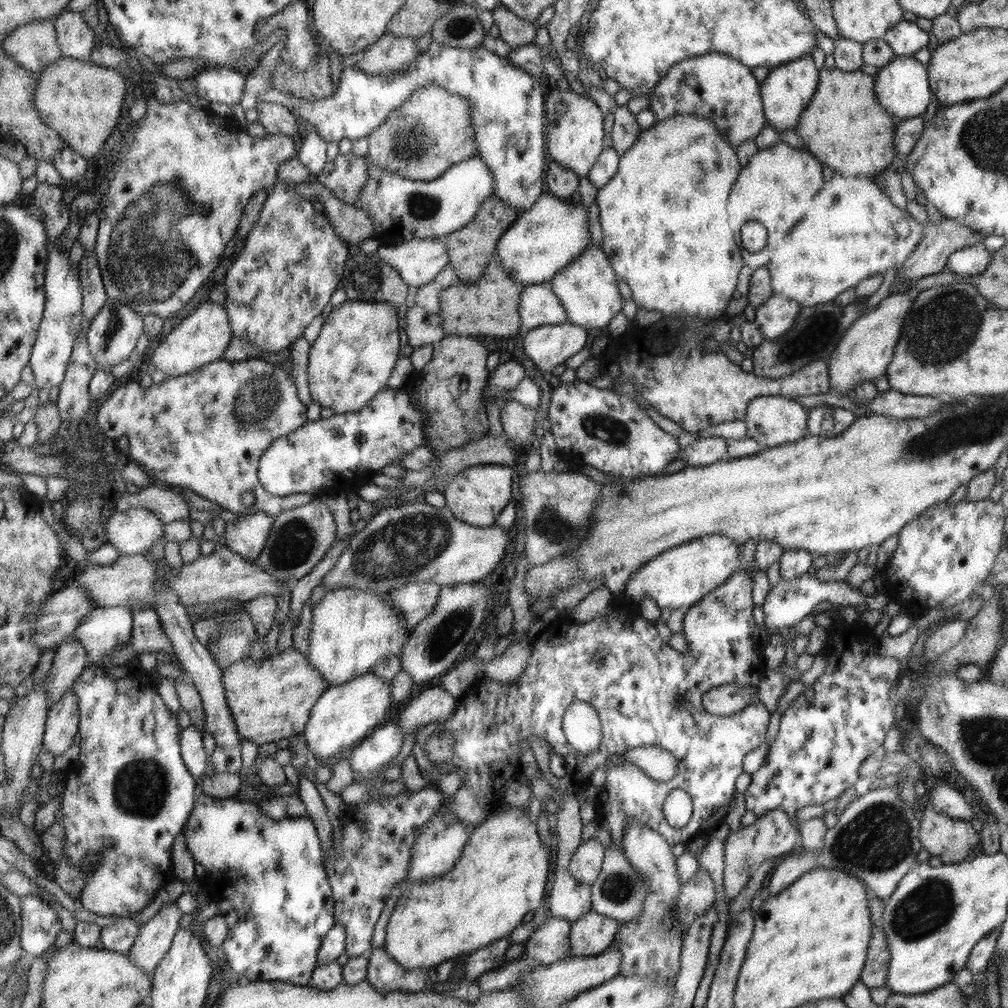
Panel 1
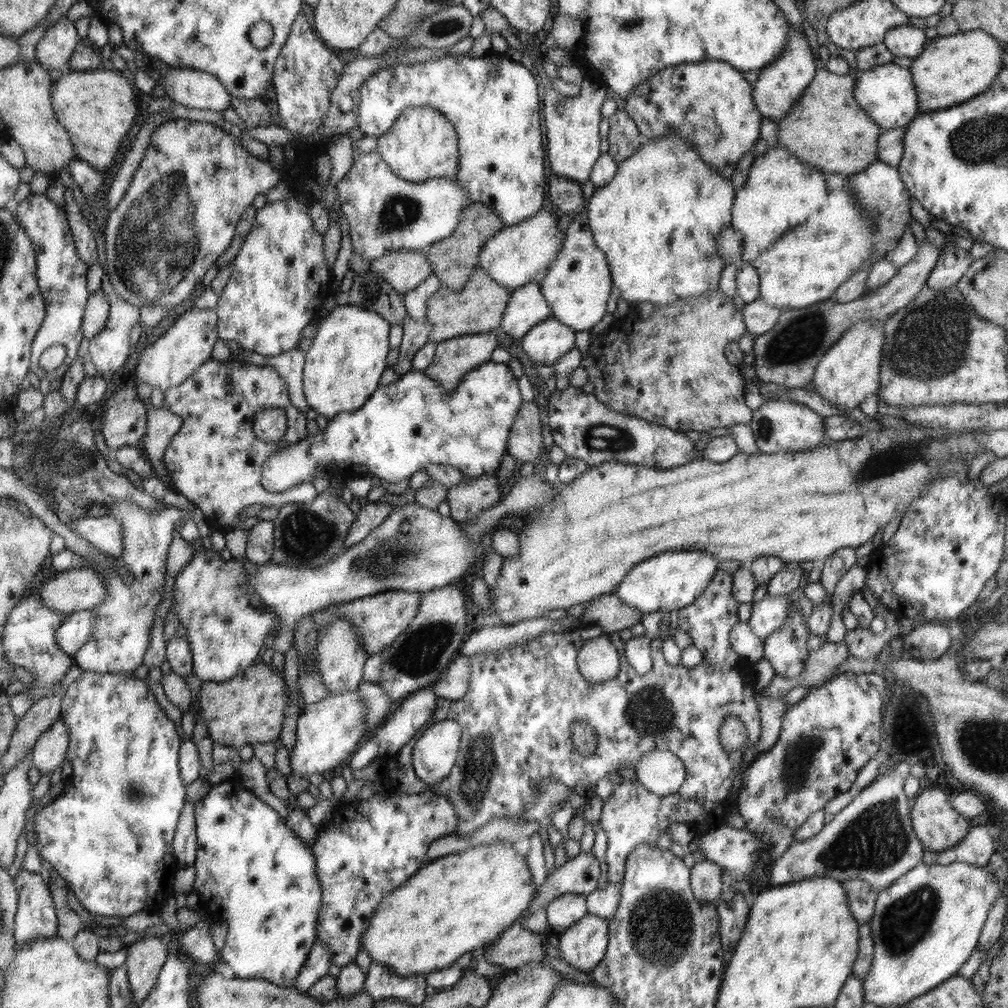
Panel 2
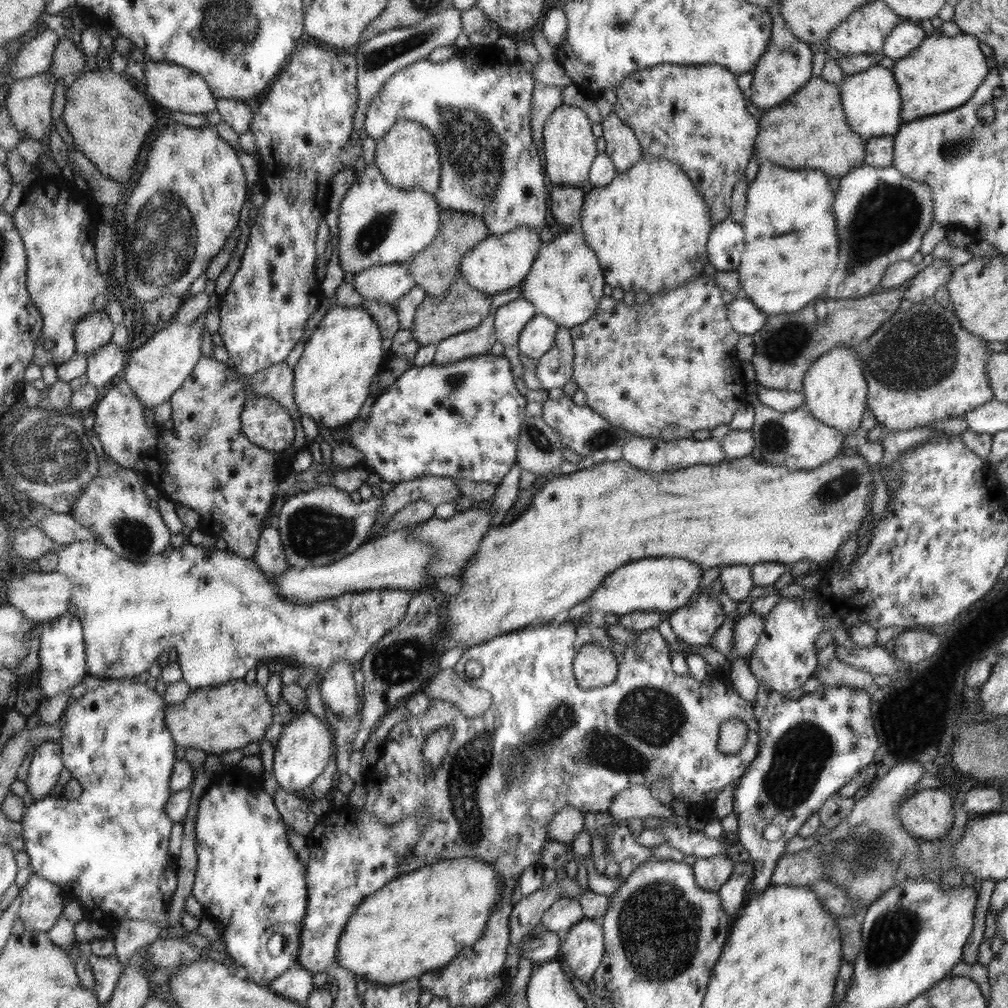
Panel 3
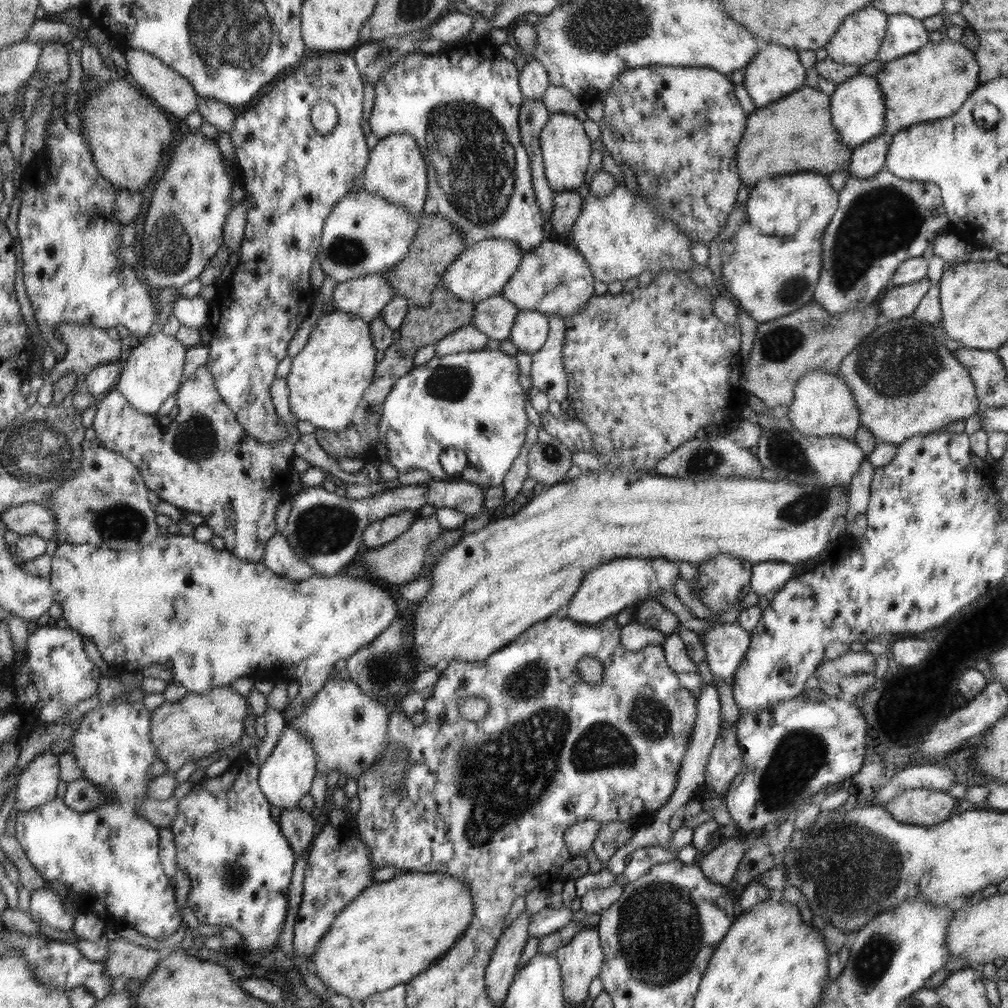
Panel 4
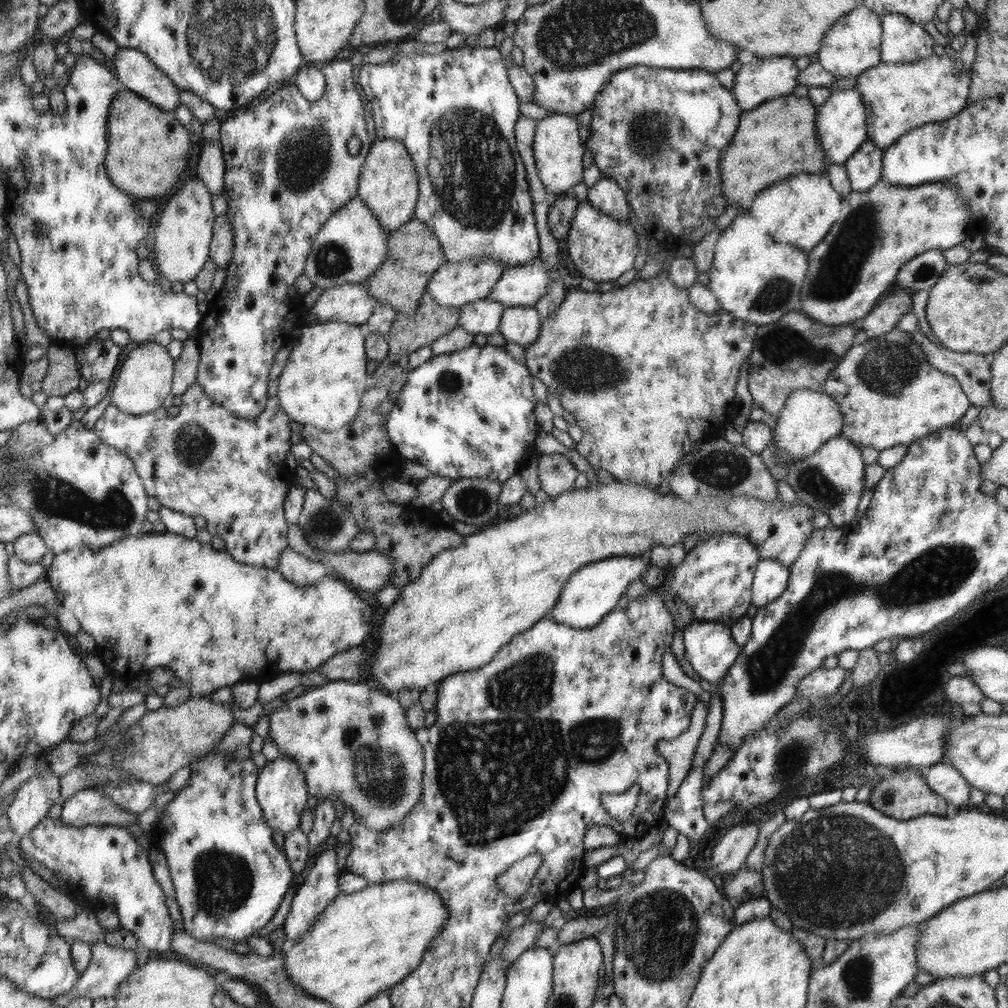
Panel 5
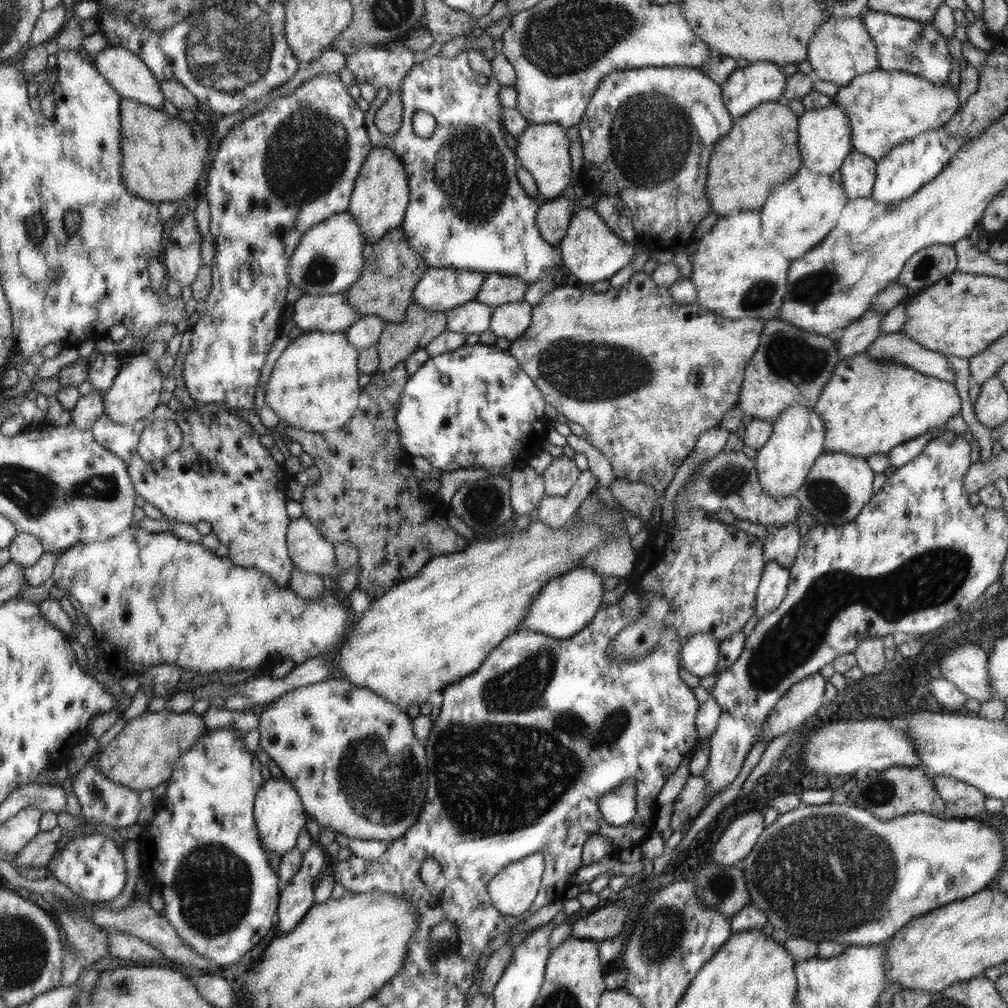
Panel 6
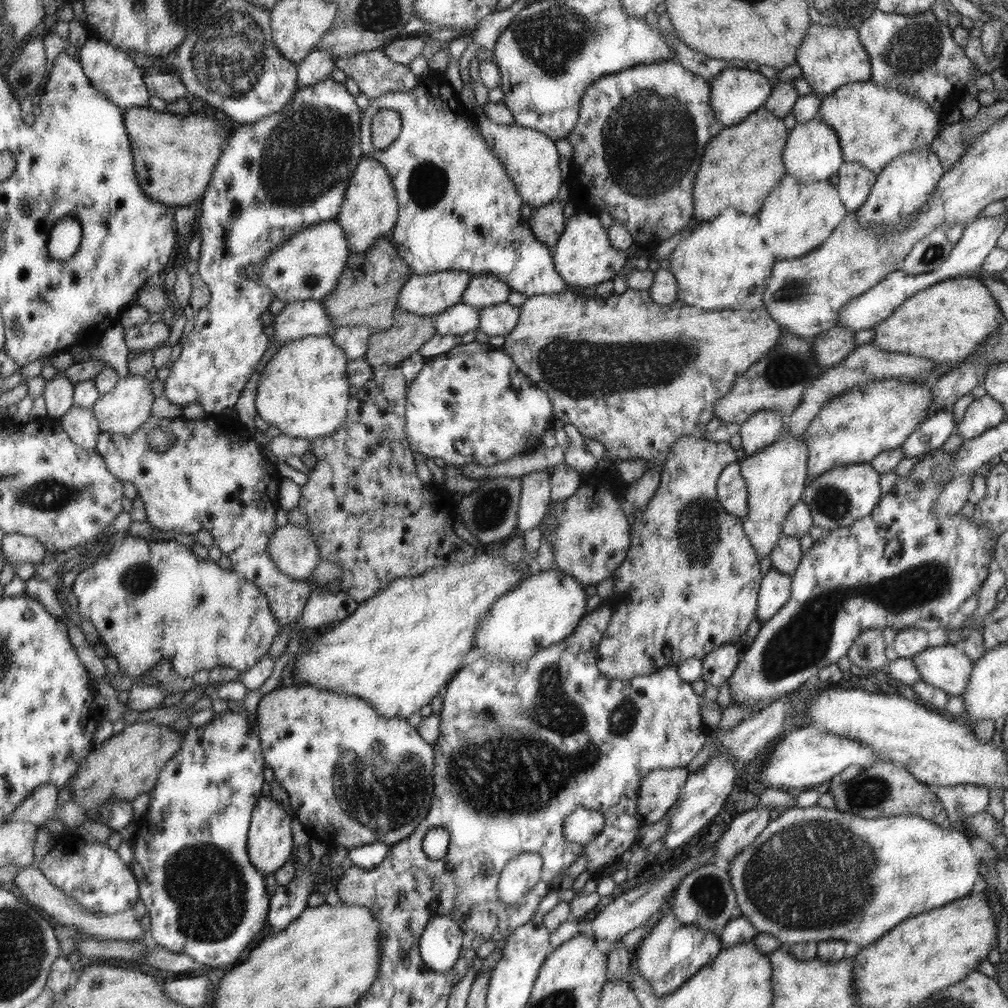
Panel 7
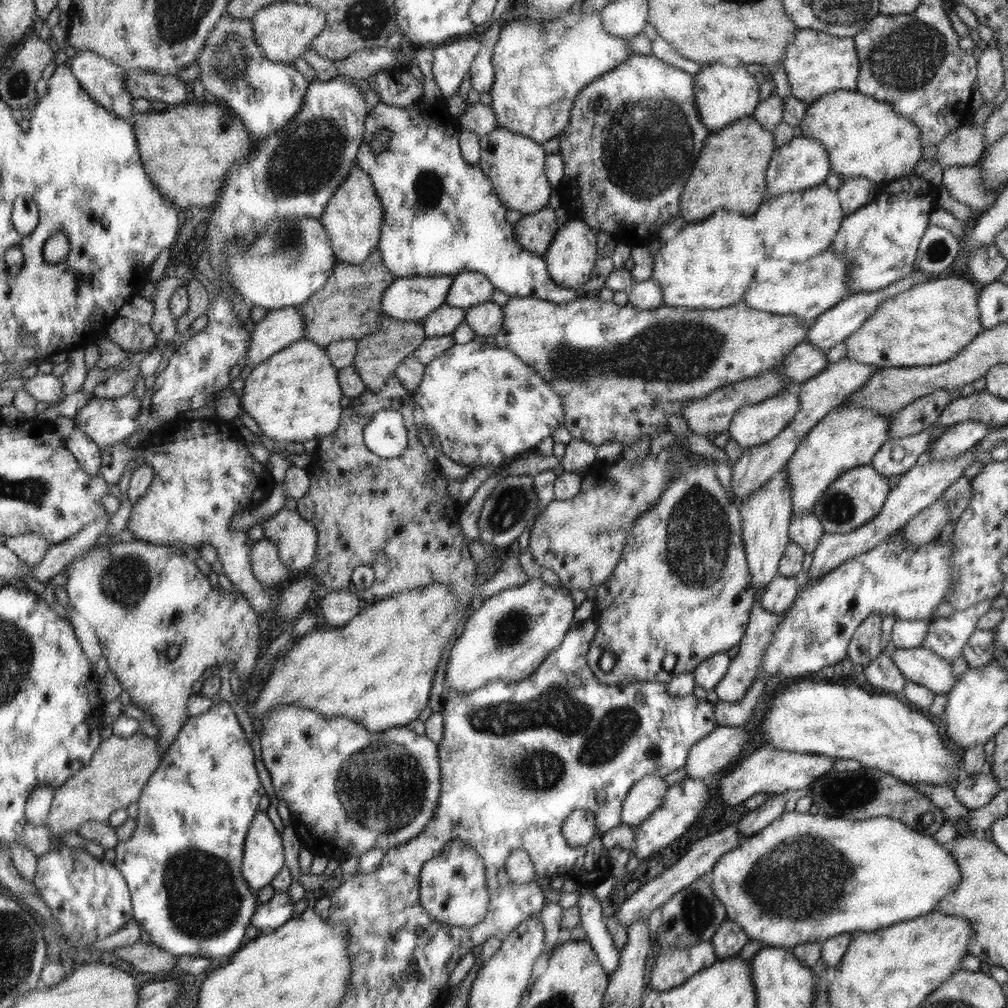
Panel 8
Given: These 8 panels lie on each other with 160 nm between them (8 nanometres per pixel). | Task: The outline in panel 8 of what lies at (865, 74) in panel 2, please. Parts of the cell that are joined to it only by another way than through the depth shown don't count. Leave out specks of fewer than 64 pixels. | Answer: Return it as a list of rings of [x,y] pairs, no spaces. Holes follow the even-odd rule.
[[[797,134],[788,144],[776,149],[766,172],[767,199],[778,197],[788,191],[806,190],[821,185],[828,174],[832,173],[828,153],[823,144]]]

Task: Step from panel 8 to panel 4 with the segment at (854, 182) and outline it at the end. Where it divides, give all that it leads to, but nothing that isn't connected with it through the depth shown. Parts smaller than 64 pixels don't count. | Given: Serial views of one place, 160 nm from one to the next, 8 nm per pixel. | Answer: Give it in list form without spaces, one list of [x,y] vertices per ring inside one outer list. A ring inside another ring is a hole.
[[[878,136],[851,150],[847,174],[856,178],[872,178],[885,168],[889,140]]]

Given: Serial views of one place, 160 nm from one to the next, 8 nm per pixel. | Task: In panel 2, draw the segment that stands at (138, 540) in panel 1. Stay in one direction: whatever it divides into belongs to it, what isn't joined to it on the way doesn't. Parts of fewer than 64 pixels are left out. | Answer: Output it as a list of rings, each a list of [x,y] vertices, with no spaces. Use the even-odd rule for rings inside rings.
[[[110,514],[101,517],[80,517],[72,521],[69,527],[102,552],[114,558],[121,558],[122,525]]]

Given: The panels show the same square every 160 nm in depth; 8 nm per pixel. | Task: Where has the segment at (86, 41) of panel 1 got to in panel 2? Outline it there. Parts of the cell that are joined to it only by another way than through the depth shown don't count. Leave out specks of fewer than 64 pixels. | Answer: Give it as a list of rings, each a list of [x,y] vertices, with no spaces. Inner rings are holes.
[[[62,16],[44,32],[44,35],[35,46],[35,60],[47,71],[57,68],[68,71],[68,60],[80,36],[75,27],[66,16]]]

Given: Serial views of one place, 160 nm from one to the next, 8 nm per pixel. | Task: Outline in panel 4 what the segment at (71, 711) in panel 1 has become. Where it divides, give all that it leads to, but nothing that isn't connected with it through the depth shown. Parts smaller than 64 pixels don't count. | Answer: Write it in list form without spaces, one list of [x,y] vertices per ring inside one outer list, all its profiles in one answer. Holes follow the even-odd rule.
[[[45,751],[22,770],[17,780],[15,806],[19,812],[40,808],[56,798],[56,788],[58,760]]]

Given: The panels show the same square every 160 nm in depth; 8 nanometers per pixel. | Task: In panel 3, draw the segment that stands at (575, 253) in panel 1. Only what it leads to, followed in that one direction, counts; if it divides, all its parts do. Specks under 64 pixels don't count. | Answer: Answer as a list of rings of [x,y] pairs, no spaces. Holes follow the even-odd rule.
[[[522,226],[520,229],[512,230],[512,233],[502,236],[491,235],[466,254],[463,266],[460,268],[463,272],[461,277],[476,290],[483,291],[484,294],[488,295],[522,285],[528,272],[535,264],[538,252],[543,248],[540,231],[540,229]]]

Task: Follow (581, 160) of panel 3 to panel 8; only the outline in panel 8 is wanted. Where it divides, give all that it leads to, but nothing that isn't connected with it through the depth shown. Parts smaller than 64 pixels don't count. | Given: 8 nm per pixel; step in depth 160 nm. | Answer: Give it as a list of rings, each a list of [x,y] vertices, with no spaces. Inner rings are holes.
[[[506,128],[493,130],[483,136],[479,143],[481,151],[478,165],[494,183],[495,190],[498,191],[500,199],[507,204],[508,210],[528,215],[546,207],[552,188],[544,176],[544,158],[547,153],[544,146],[536,144],[535,139],[528,138],[527,135],[516,134],[515,131]]]

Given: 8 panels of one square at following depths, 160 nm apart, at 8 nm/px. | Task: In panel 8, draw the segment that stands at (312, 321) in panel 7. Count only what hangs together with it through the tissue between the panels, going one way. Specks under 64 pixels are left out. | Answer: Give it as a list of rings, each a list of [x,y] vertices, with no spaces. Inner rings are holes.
[[[297,307],[271,310],[255,323],[251,334],[251,351],[247,354],[247,364],[258,366],[268,357],[304,339],[307,336],[306,322]]]

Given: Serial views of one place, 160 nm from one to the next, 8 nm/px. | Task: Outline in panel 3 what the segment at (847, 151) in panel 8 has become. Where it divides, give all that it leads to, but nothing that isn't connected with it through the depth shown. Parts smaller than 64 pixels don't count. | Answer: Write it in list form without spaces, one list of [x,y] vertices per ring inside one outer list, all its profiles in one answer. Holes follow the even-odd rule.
[[[936,33],[927,36],[908,56],[895,61],[891,71],[899,86],[902,122],[942,114],[972,98],[991,69],[989,57],[983,55],[978,41],[975,36],[966,33],[955,37]]]

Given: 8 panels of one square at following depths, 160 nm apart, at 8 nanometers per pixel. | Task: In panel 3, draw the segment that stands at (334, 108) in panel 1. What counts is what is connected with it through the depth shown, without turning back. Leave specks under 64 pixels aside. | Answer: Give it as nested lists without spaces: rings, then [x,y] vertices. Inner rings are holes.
[[[460,54],[446,61],[422,59],[393,74],[382,90],[372,99],[363,126],[364,137],[381,139],[398,121],[409,120],[426,126],[438,138],[442,176],[436,189],[443,211],[459,211],[486,220],[491,235],[502,236],[526,226],[543,229],[546,224],[545,166],[534,144],[530,130],[531,96],[534,88],[532,74],[520,64],[500,56],[500,62],[484,62]]]

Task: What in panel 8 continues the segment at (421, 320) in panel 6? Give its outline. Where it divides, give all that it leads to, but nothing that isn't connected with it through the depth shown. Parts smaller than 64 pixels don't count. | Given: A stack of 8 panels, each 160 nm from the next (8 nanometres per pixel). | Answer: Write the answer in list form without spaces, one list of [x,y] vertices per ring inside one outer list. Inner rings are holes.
[[[384,316],[379,322],[379,329],[378,332],[374,332],[358,341],[358,350],[356,350],[352,364],[357,375],[365,384],[365,388],[372,392],[380,392],[380,390],[374,390],[374,385],[378,384],[380,386],[387,378],[394,376],[395,370],[399,368],[402,362],[427,341],[427,332],[423,329],[423,321],[402,322]]]

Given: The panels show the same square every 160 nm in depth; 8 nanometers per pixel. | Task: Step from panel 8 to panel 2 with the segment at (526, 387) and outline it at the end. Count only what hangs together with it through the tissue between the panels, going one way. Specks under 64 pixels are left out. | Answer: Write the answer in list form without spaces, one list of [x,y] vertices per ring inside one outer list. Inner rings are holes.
[[[494,361],[487,362],[484,365],[480,365],[479,368],[474,369],[472,372],[466,374],[462,378],[462,384],[453,391],[446,391],[445,388],[433,378],[430,378],[423,371],[410,371],[403,374],[398,381],[391,382],[390,384],[379,386],[372,394],[371,400],[367,401],[362,408],[355,410],[354,412],[344,412],[338,413],[335,417],[332,417],[327,422],[327,427],[324,431],[319,429],[316,434],[309,434],[304,440],[297,442],[296,444],[291,444],[277,450],[270,457],[267,458],[266,464],[263,466],[262,470],[262,486],[268,491],[272,492],[285,492],[301,483],[312,483],[315,480],[315,470],[317,466],[325,466],[327,474],[333,476],[336,481],[340,482],[348,479],[348,471],[353,471],[359,476],[375,476],[380,479],[384,485],[396,484],[402,480],[410,479],[415,472],[423,470],[425,466],[430,466],[431,464],[449,464],[450,466],[455,466],[464,475],[465,478],[478,478],[484,476],[484,474],[496,473],[500,464],[502,463],[502,458],[507,454],[507,448],[510,444],[510,432],[514,428],[515,418],[519,414],[519,409],[521,408],[520,402],[522,402],[522,397],[520,396],[520,391],[518,390],[518,380],[514,378],[514,374],[510,372],[508,364],[506,363],[496,363]]]

